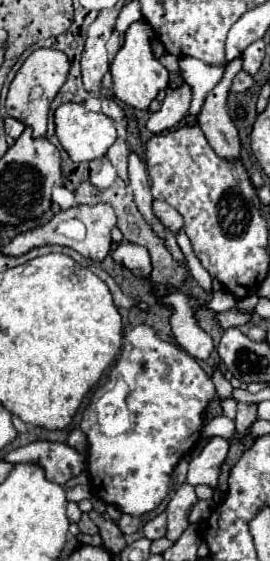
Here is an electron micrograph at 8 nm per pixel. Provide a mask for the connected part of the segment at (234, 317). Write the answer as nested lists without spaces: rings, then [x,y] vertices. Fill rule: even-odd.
[[[232,308],[232,310],[228,310],[228,312],[222,312],[222,314],[218,316],[218,320],[220,320],[222,328],[232,328],[232,326],[242,326],[242,324],[246,324],[246,322],[250,320],[250,314],[240,314],[238,308]]]

